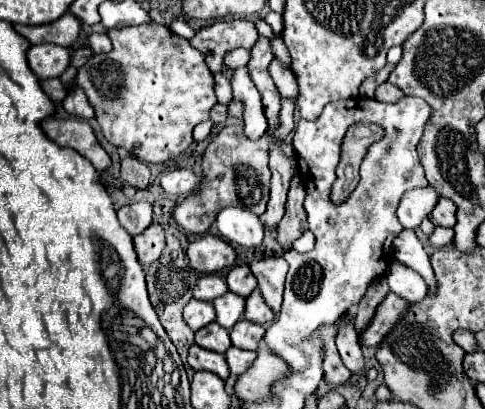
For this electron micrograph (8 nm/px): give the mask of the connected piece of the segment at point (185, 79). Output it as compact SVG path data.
M151 22L151 24L143 24L143 26L127 26L127 28L113 28L109 30L109 38L113 40L113 50L107 52L107 54L93 54L79 70L77 70L77 78L75 82L83 88L87 100L91 102L91 106L97 110L97 122L105 134L105 138L121 148L121 150L127 150L131 154L135 154L139 160L143 162L169 162L173 160L175 156L179 156L183 150L187 150L187 146L193 142L193 128L195 124L203 122L209 118L209 110L217 104L217 96L215 96L215 90L213 90L213 74L209 72L209 68L205 66L205 60L203 60L203 54L197 52L185 38L173 34L167 26L163 24L157 24L157 22Z

